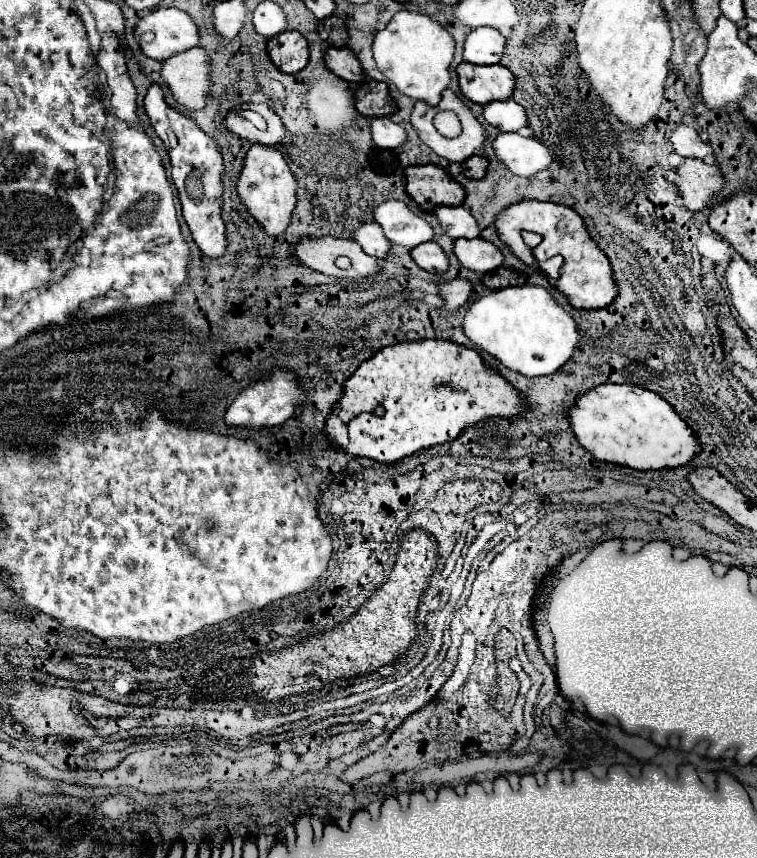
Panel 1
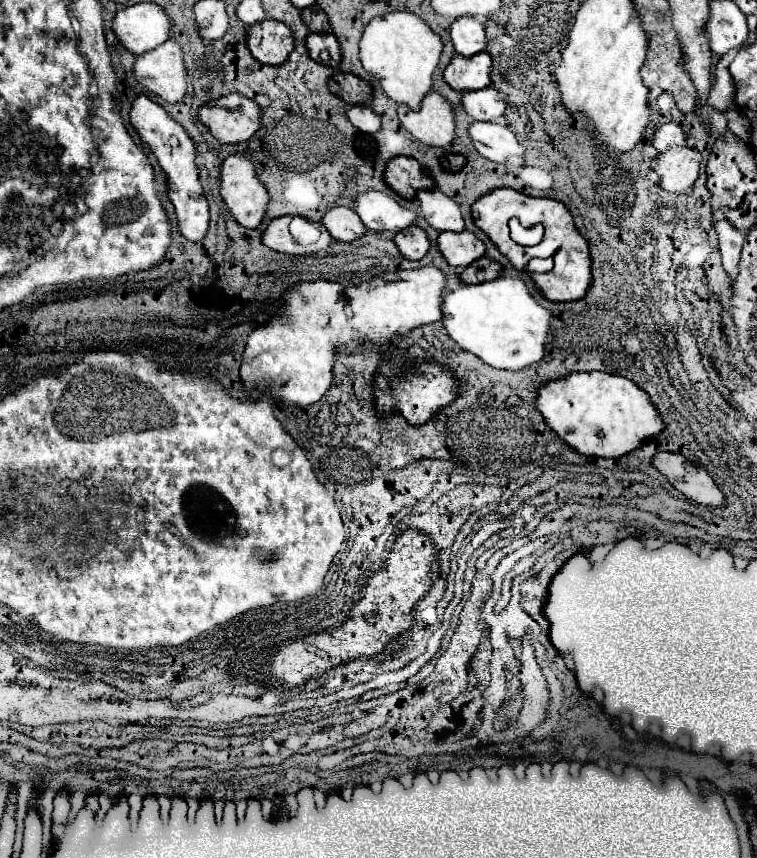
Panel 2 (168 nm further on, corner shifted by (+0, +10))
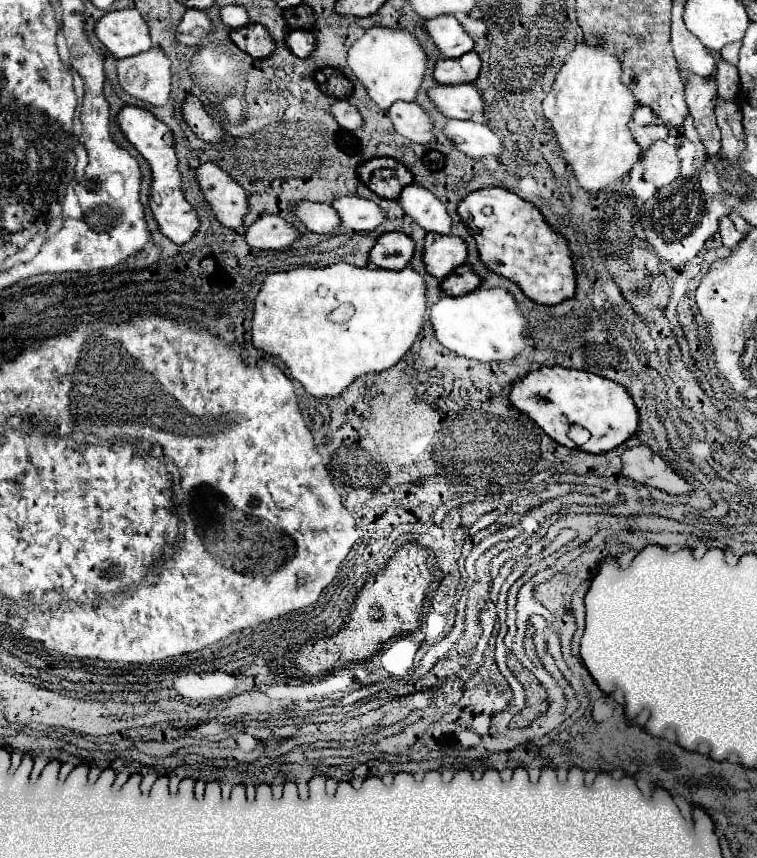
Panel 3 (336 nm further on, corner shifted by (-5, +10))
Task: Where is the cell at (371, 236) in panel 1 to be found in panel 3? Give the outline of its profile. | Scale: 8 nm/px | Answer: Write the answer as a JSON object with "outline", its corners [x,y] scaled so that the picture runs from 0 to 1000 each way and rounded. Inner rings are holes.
{"outline":[[[387,234],[382,239],[382,244],[403,262],[403,267],[413,269],[413,272],[437,274],[450,262],[445,246],[437,244],[437,239],[429,239],[429,237]]]}

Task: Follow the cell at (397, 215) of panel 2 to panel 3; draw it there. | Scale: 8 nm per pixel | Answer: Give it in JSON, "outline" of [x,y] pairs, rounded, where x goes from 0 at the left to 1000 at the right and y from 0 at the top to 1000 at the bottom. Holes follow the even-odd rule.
{"outline":[[[445,230],[437,241],[448,248],[450,262],[466,269],[493,269],[509,258],[509,251],[503,244],[485,232],[477,230]]]}

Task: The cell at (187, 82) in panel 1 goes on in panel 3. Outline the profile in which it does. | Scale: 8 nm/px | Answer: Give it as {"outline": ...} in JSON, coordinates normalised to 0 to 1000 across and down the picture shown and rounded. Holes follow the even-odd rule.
{"outline":[[[197,57],[157,69],[155,92],[165,108],[199,122],[218,122],[226,108],[226,71],[215,59]]]}

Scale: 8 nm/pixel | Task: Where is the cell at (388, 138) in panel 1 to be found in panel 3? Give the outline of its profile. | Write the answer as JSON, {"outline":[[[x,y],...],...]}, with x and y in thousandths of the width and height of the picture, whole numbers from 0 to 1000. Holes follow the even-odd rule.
{"outline":[[[443,115],[437,122],[437,134],[458,153],[469,153],[480,146],[477,134],[472,132],[472,127],[458,115]]]}

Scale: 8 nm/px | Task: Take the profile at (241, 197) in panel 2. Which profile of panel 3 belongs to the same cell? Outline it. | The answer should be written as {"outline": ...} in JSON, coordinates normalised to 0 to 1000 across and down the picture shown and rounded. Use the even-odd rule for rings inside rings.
{"outline":[[[281,190],[260,195],[258,209],[287,258],[295,265],[313,267],[326,248],[326,225]]]}

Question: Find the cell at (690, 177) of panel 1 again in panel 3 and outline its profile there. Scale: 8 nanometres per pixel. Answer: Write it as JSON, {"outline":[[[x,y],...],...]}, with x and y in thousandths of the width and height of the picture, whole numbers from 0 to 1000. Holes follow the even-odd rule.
{"outline":[[[865,164],[857,174],[852,174],[852,178],[847,178],[847,188],[852,192],[849,209],[860,211],[865,218],[892,211],[892,199],[897,192],[892,176],[894,171],[881,169],[881,164]]]}

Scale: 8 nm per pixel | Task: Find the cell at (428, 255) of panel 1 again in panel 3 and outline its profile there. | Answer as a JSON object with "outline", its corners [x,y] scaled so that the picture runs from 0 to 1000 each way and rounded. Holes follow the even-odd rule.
{"outline":[[[506,272],[487,293],[490,307],[506,314],[532,314],[546,300],[546,279],[535,272]]]}

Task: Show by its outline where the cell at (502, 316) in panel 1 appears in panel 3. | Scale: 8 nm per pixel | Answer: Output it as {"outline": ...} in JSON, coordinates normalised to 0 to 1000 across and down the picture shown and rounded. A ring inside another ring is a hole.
{"outline":[[[627,337],[627,339],[609,344],[609,346],[583,346],[583,351],[567,360],[567,374],[572,381],[575,395],[585,404],[596,407],[604,414],[620,416],[620,418],[630,418],[638,423],[672,421],[694,407],[696,369],[691,369],[691,365],[683,360],[683,351],[678,348],[678,344],[672,344],[664,337]]]}

